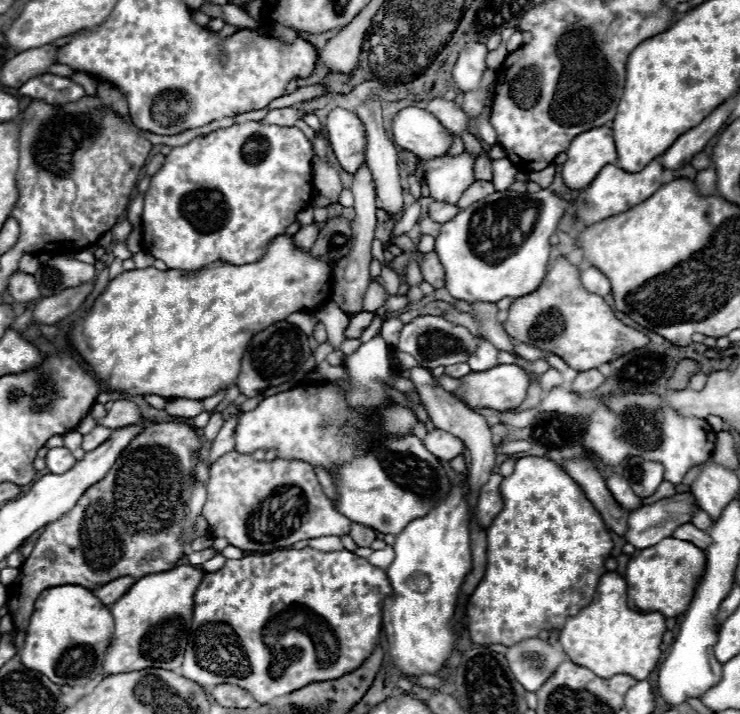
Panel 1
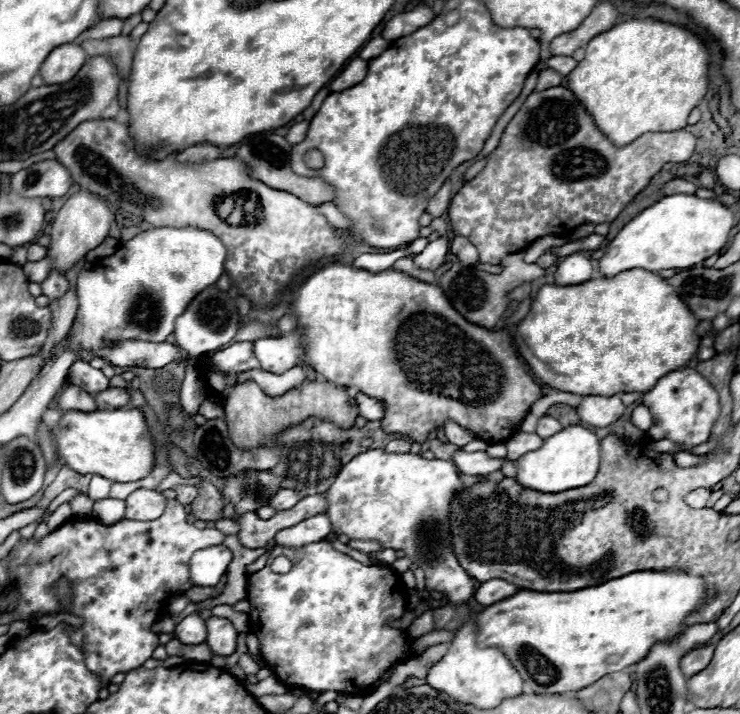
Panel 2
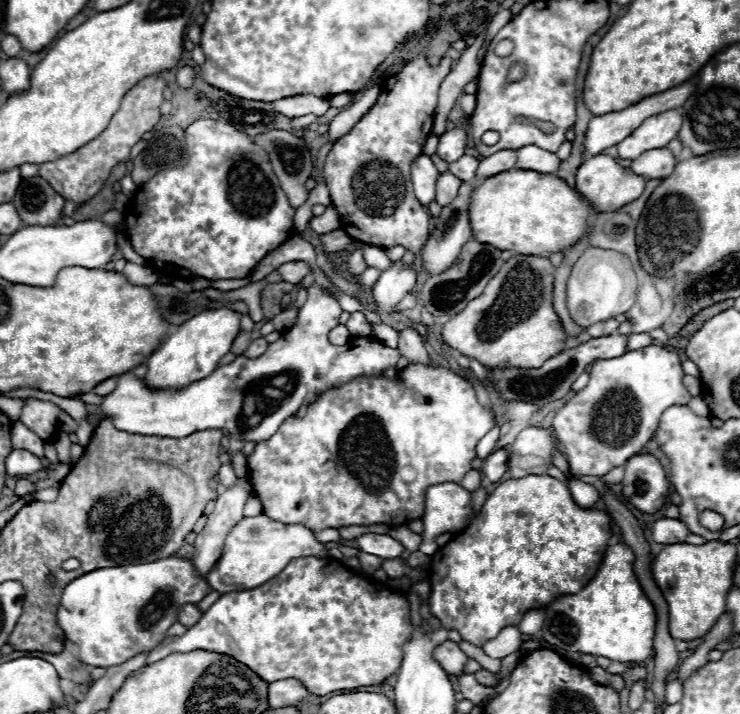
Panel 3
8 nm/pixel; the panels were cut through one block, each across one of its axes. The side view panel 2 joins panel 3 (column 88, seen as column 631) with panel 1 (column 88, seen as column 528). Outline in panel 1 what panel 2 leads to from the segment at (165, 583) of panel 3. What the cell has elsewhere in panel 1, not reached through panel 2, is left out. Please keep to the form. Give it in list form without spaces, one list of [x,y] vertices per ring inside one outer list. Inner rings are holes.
[[[52,586],[40,592],[20,650],[20,660],[30,670],[40,670],[58,686],[90,688],[104,674],[104,656],[112,642],[112,612],[82,586]]]

